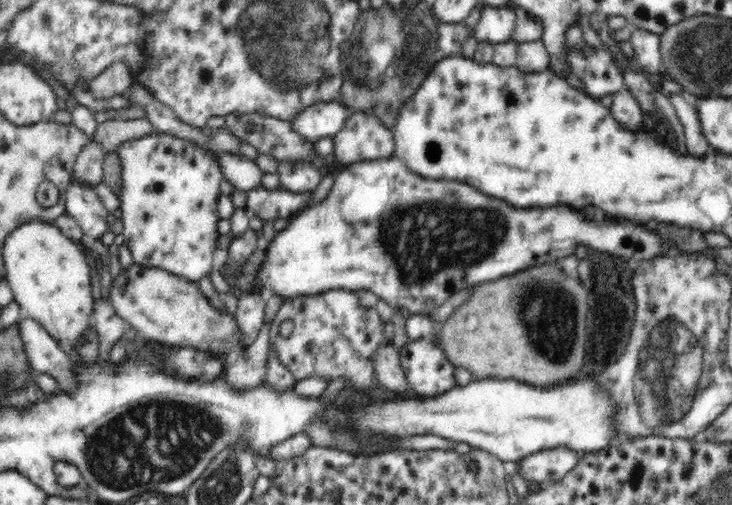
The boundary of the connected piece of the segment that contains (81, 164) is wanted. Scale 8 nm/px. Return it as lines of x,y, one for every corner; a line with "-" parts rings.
92,140
82,149
73,168
73,179
77,182
90,184
92,187
101,182
103,177
103,162
106,149
100,142

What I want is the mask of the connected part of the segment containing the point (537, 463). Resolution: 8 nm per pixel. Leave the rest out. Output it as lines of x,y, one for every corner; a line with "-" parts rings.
566,448
548,449
524,457
519,472
526,482
545,485
564,478
579,458

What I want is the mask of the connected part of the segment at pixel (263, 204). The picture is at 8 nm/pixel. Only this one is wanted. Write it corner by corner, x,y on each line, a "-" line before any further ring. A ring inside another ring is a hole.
260,186
246,193
245,210
262,221
292,218
308,207
313,193
294,193
284,188
269,190

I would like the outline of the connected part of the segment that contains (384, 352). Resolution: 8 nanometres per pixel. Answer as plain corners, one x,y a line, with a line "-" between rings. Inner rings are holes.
390,344
387,347
380,347
374,358
380,386
392,397
417,396
411,384
406,380
400,361
399,350
394,346

